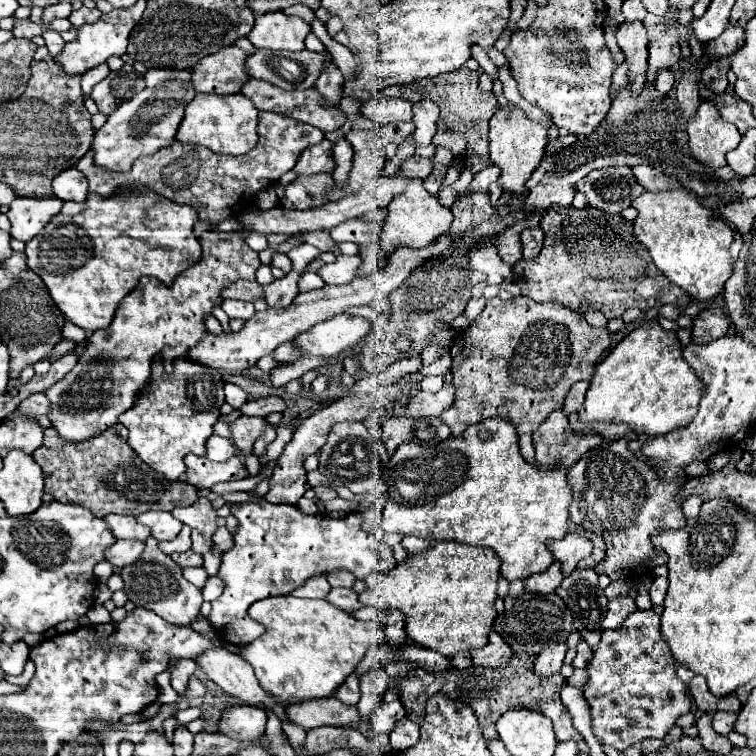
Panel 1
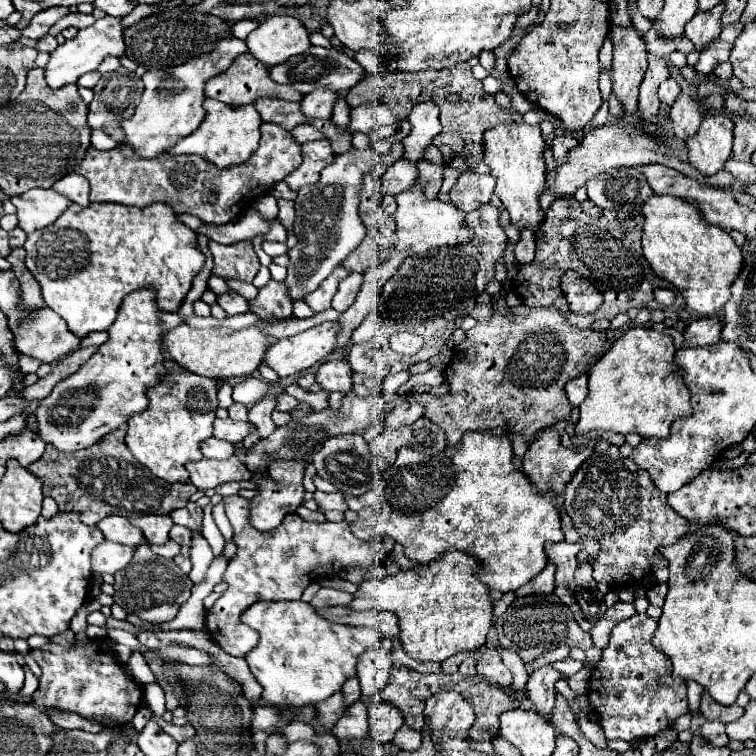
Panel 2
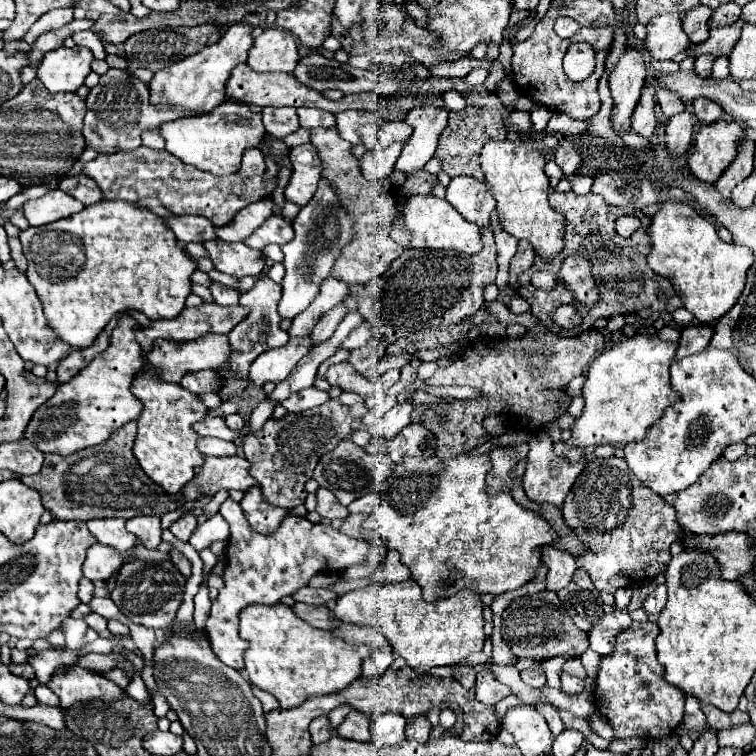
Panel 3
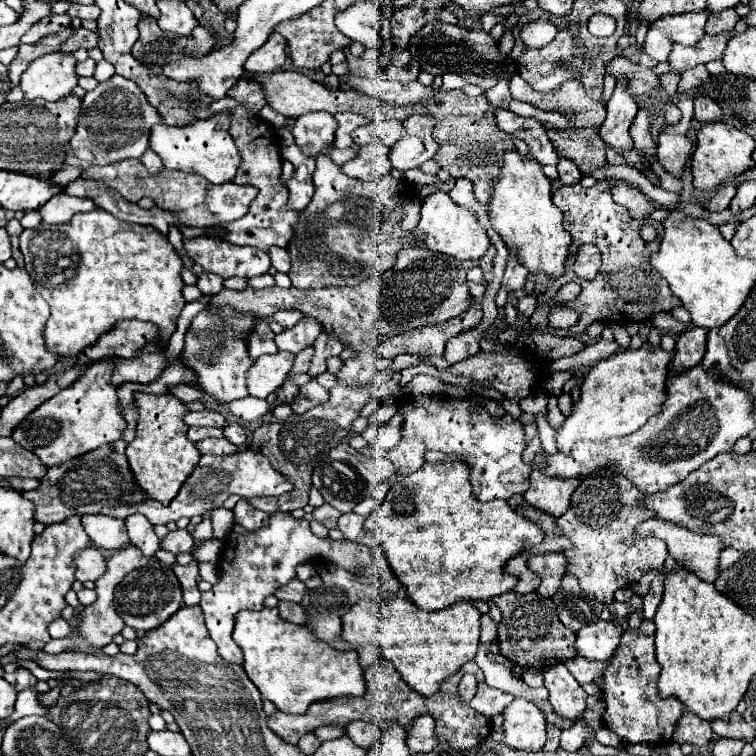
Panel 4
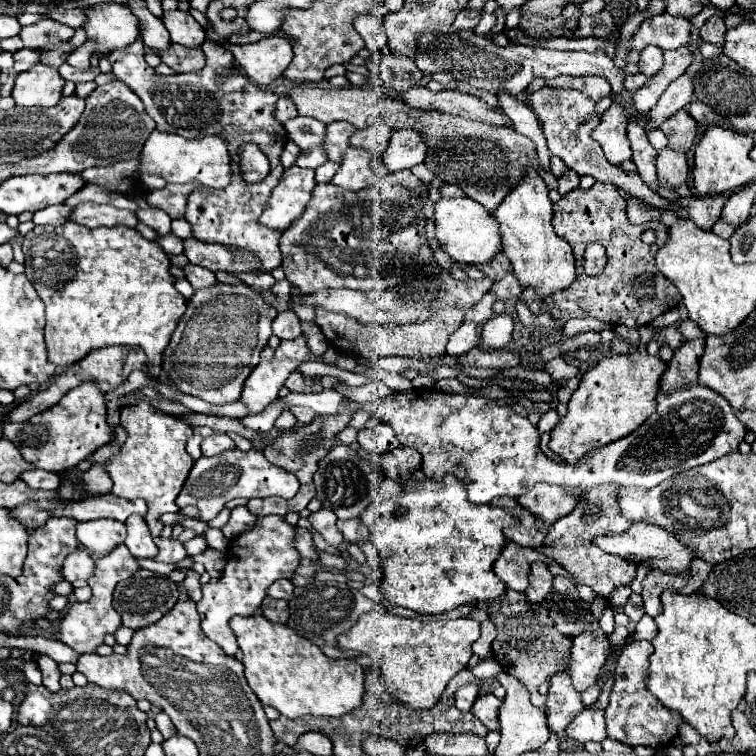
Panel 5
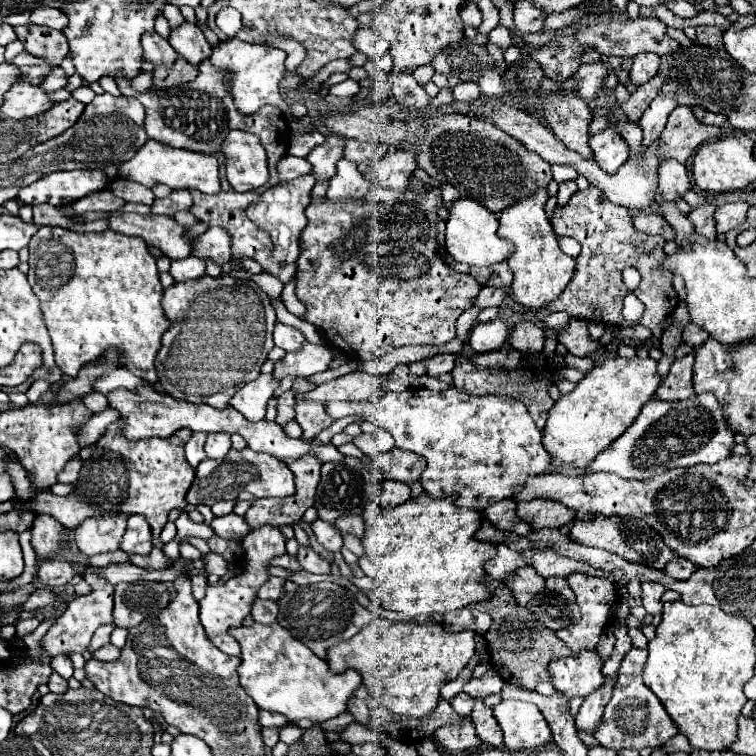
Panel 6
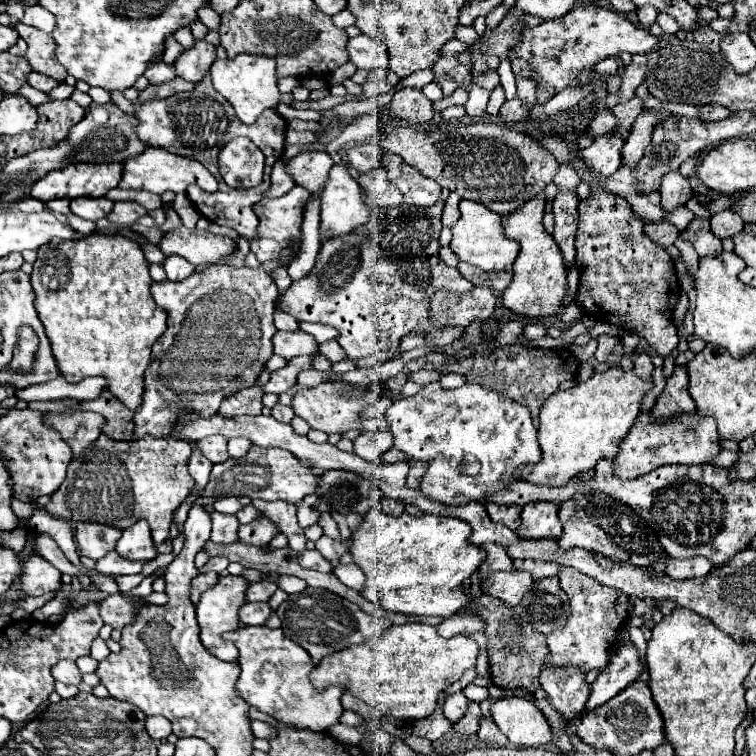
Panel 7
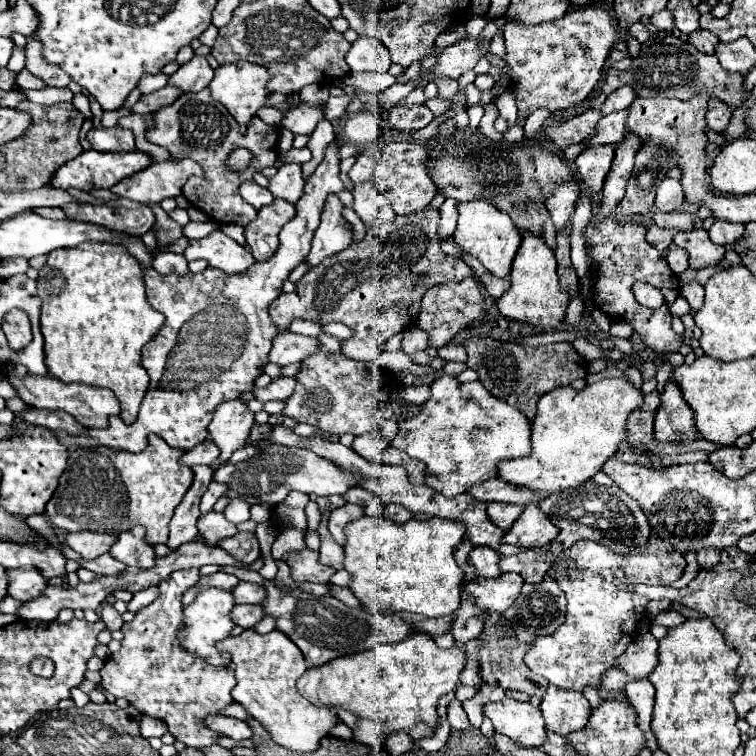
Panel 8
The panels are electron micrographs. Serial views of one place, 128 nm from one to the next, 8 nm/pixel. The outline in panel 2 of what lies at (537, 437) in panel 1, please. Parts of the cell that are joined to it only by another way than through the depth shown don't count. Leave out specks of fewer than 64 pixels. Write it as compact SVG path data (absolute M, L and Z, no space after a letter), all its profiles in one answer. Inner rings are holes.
M550 426L550 428L544 428L540 432L540 436L532 442L532 446L528 448L528 452L524 454L524 458L522 458L522 470L532 480L534 488L538 492L556 492L556 494L562 494L562 490L566 488L566 484L572 478L572 472L578 470L578 466L588 456L590 456L590 448L580 450L580 452L572 452L572 450L564 448L562 442L560 442L560 432L554 426Z

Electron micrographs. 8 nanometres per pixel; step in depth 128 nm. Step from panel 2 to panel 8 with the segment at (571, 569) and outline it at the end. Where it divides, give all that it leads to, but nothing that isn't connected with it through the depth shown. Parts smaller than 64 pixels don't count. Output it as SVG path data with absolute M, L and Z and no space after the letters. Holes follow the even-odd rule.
M500 574L498 578L476 578L468 582L464 590L476 598L476 604L482 610L504 612L520 596L522 586L524 586L522 576Z

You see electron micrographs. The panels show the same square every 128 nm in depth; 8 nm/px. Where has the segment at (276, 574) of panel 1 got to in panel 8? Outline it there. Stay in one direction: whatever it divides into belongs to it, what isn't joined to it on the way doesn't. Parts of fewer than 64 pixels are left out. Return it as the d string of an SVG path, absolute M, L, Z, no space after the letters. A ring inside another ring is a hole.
M208 588L198 592L196 602L186 606L186 628L180 632L180 644L182 648L186 648L188 652L194 652L196 656L202 656L208 664L214 666L230 666L230 656L222 654L216 650L216 642L230 636L234 622L230 618L230 612L234 608L234 594L228 590L220 590L220 588Z

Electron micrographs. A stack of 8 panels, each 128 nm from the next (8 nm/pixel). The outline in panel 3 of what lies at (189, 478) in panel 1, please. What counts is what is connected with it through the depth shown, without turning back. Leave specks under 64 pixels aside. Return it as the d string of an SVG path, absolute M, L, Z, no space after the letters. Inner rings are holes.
M206 456L204 464L198 466L194 478L180 490L178 499L184 504L187 501L196 502L200 496L214 496L220 488L226 490L242 490L246 492L250 486L258 482L248 474L248 460L240 456L230 458L214 458Z

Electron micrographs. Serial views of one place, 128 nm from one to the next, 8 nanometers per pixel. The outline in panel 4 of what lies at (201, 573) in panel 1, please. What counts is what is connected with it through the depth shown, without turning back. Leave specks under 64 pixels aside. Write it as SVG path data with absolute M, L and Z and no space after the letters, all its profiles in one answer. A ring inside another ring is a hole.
M218 508L212 512L212 528L214 528L214 536L216 540L224 540L230 530L232 530L232 524L234 524L234 514L232 510L226 510L226 508Z

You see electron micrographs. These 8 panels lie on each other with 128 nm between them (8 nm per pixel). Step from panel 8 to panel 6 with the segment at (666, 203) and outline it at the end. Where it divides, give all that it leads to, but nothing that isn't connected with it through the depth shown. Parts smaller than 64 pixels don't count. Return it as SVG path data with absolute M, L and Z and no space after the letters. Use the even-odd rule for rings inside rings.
M664 160L658 166L658 186L666 200L678 200L690 188L686 166L678 160Z

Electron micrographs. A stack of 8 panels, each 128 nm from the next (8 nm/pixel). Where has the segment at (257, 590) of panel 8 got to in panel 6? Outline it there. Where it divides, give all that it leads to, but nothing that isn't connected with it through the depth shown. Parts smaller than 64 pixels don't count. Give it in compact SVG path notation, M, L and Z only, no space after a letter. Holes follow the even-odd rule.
M272 576L260 590L258 590L258 598L264 598L264 600L278 600L282 594L284 594L284 578L276 578Z

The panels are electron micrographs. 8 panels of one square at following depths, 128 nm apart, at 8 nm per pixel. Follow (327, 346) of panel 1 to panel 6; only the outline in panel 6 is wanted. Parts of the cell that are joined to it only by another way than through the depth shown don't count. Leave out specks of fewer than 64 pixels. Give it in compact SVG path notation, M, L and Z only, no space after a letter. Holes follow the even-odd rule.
M294 282L286 284L284 290L282 290L282 298L284 298L284 304L286 304L287 310L302 319L303 314L305 313L305 307L298 298L296 298L296 294L294 294L294 286L296 286ZM260 374L232 396L230 406L242 412L248 420L264 420L266 404L278 386L280 382L274 378L274 374Z

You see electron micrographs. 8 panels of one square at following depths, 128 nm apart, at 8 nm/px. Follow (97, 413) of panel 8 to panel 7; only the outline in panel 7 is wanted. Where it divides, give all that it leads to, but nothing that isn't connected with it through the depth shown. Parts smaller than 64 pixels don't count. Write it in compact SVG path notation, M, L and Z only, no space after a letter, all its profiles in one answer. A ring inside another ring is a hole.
M106 388L100 398L82 402L80 410L94 410L106 418L102 432L114 440L126 440L134 434L134 412L130 412L110 390Z

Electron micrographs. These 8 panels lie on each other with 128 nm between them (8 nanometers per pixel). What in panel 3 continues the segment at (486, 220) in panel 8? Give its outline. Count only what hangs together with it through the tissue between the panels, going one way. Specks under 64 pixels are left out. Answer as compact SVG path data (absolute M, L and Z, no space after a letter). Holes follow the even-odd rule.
M410 196L404 204L402 212L402 226L412 234L410 248L423 248L432 250L454 250L464 254L474 254L482 248L480 228L466 218L444 198L438 196Z

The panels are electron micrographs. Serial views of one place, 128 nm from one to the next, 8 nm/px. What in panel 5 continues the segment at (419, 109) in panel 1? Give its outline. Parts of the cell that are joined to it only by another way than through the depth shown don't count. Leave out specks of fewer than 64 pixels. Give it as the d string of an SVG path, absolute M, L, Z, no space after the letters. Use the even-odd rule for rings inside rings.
M400 128L392 132L388 150L382 154L382 160L390 172L412 168L422 164L428 152L426 138L412 128Z

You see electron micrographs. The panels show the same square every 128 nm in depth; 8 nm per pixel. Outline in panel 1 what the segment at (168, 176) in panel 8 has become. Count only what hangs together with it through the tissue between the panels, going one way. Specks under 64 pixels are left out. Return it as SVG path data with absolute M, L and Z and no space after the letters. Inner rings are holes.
M240 92L234 96L196 94L194 100L184 108L184 118L176 138L182 142L208 146L212 152L220 154L244 154L252 150L258 140L258 110L254 104L250 104L250 98Z

